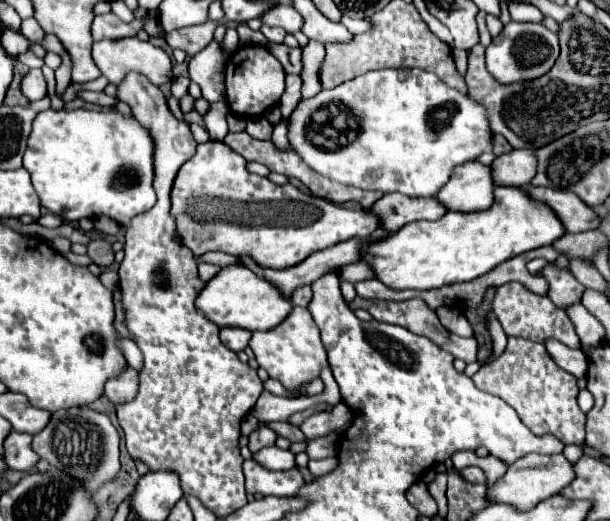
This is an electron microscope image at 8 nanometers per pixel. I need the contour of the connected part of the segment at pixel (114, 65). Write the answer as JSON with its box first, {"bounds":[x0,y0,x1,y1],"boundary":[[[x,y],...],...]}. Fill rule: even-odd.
{"bounds":[91,36,173,86],"boundary":[[[133,36],[133,38],[93,42],[91,54],[93,54],[93,60],[95,60],[97,68],[103,72],[103,76],[107,76],[107,80],[109,80],[111,84],[119,84],[119,82],[125,78],[125,74],[131,72],[131,70],[139,70],[141,74],[145,74],[145,76],[147,76],[153,84],[157,84],[157,86],[161,86],[163,82],[167,82],[167,80],[173,78],[169,56],[167,56],[161,48],[157,48],[157,46],[149,44],[149,42],[141,42],[141,40],[135,38],[135,36]]]}

